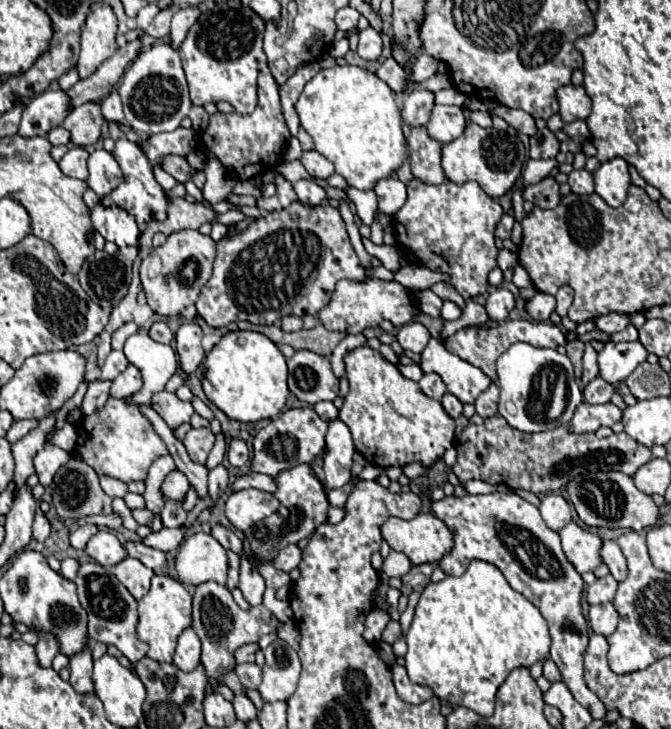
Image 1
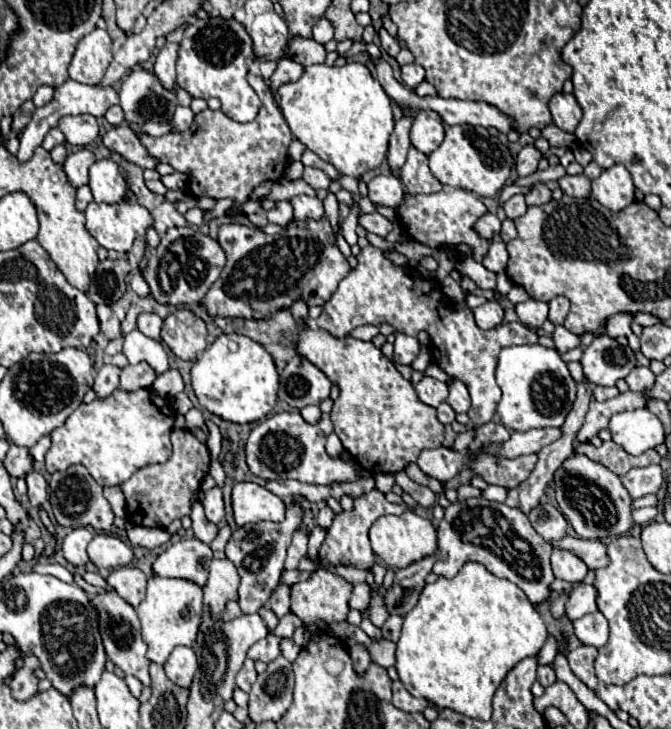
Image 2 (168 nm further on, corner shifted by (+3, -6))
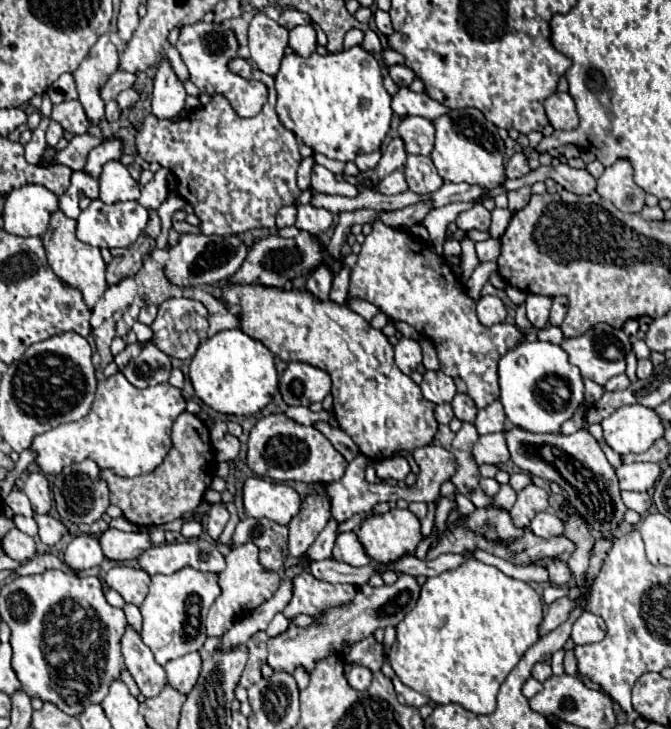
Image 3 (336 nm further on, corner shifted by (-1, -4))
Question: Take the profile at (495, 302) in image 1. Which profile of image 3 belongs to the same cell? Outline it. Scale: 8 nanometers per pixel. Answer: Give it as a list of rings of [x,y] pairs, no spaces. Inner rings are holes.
[[[494,295],[480,297],[480,301],[476,305],[476,313],[478,313],[478,321],[482,325],[494,325],[494,323],[502,323],[506,319],[504,303]]]

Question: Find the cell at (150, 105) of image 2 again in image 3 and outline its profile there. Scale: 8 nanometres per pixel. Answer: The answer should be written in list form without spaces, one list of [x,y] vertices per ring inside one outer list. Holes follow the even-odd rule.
[[[128,89],[128,91],[122,91],[122,93],[116,97],[116,103],[118,103],[118,107],[120,107],[122,111],[126,111],[126,109],[134,107],[138,99],[140,99],[138,91],[136,91],[136,89]]]

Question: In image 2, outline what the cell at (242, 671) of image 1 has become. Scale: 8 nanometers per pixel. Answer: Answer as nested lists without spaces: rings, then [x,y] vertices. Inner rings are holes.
[[[246,659],[246,661],[244,661],[244,665],[242,665],[242,669],[240,669],[240,671],[238,671],[238,675],[236,675],[236,685],[238,685],[242,691],[246,691],[246,693],[248,693],[254,681],[256,681],[254,661]]]

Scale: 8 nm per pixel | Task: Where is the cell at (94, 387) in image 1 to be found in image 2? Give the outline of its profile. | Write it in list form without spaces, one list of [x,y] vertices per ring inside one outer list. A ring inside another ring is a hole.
[[[106,363],[98,371],[98,375],[94,379],[94,387],[92,387],[96,393],[96,399],[106,399],[108,395],[112,395],[118,389],[118,375],[120,375],[120,369],[110,363]]]

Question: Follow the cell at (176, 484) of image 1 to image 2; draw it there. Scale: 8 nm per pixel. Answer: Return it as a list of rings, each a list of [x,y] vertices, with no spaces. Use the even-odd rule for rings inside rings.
[[[188,429],[172,431],[172,445],[172,457],[166,463],[142,467],[124,485],[120,485],[126,495],[128,519],[134,525],[166,529],[174,519],[186,517],[190,513],[192,493],[200,487],[204,475],[210,469],[210,453],[206,443],[198,441]]]

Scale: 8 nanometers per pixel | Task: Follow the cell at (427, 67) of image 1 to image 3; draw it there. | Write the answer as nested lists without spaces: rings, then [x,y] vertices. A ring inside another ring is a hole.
[[[392,65],[392,67],[388,67],[388,73],[398,87],[408,87],[416,77],[414,71],[408,71],[408,67],[404,67],[404,65]]]

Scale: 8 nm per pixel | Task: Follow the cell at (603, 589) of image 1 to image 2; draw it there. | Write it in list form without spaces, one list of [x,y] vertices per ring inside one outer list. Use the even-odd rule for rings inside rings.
[[[580,585],[580,587],[574,587],[572,595],[568,597],[566,601],[566,613],[572,621],[588,615],[588,613],[594,613],[598,611],[598,605],[596,605],[596,597],[598,597],[598,591],[596,587],[592,585]]]

